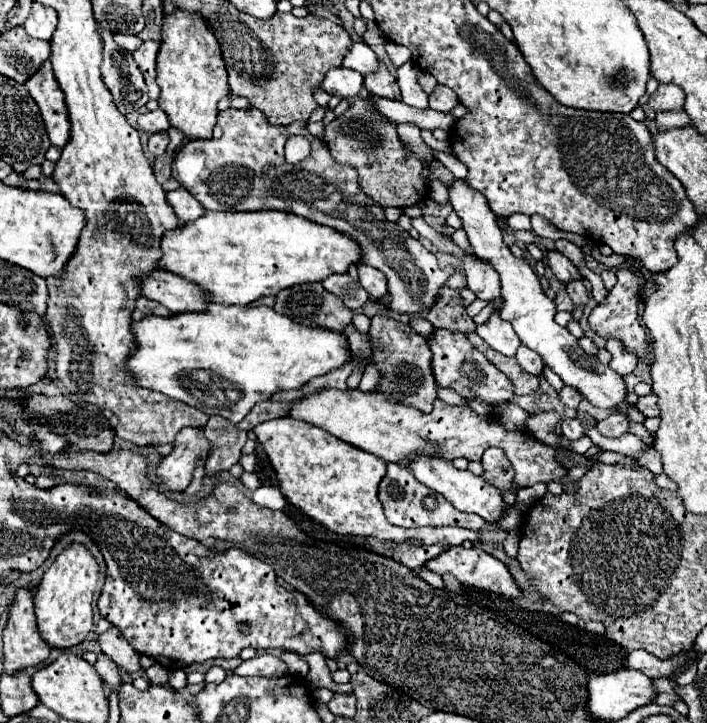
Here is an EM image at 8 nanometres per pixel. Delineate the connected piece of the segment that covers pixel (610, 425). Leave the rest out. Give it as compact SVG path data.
M615 412L615 414L609 414L607 418L599 420L597 422L597 430L603 434L603 436L609 436L609 438L617 438L617 436L623 436L627 434L627 416L621 414L621 412Z

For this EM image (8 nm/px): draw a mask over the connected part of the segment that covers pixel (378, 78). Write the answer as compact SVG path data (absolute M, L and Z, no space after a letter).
M379 62L379 68L371 74L367 74L363 78L367 82L367 90L373 94L373 96L379 96L379 98L388 98L401 100L401 90L397 86L397 80L395 76L387 70L387 66L383 62Z

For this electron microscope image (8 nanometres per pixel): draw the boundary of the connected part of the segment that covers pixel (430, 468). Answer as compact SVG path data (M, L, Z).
M419 456L417 460L409 462L405 468L411 470L415 474L415 478L419 482L423 482L427 488L445 496L461 512L477 514L485 522L493 522L493 524L505 516L507 504L503 502L501 492L493 484L489 484L483 478L471 474L469 470L457 470L457 468L453 468L451 462L441 462L441 458L427 458L427 456Z

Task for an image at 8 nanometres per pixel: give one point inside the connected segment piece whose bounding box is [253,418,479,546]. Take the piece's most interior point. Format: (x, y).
(335, 483)

